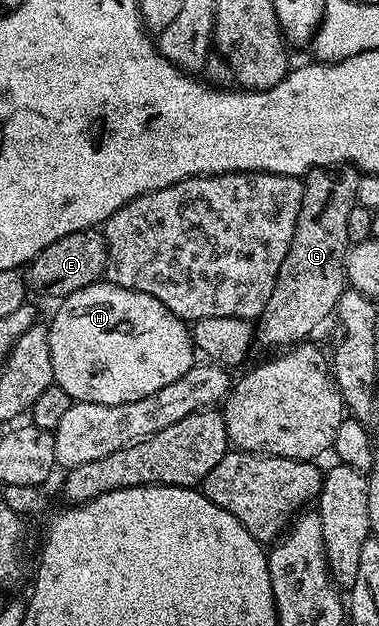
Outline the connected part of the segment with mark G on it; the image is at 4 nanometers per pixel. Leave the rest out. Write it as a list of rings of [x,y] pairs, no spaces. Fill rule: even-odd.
[[[346,164],[340,168],[310,170],[303,178],[303,196],[295,224],[291,248],[279,268],[271,300],[255,322],[255,338],[265,346],[289,348],[301,344],[325,317],[332,315],[339,296],[347,289],[345,256],[351,245],[347,236],[347,219],[351,208],[358,205],[357,189],[361,182],[358,171]]]

